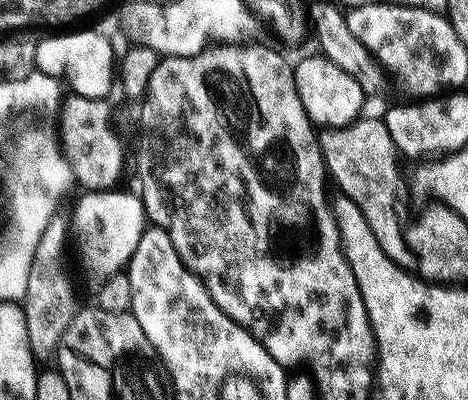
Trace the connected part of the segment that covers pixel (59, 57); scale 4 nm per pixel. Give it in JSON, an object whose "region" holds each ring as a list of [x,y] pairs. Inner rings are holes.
{"region":[[[74,31],[41,38],[37,45],[35,68],[48,77],[64,77],[75,96],[98,100],[107,98],[112,87],[112,75],[116,73],[116,53],[114,57],[112,45],[104,36],[94,31]]]}

